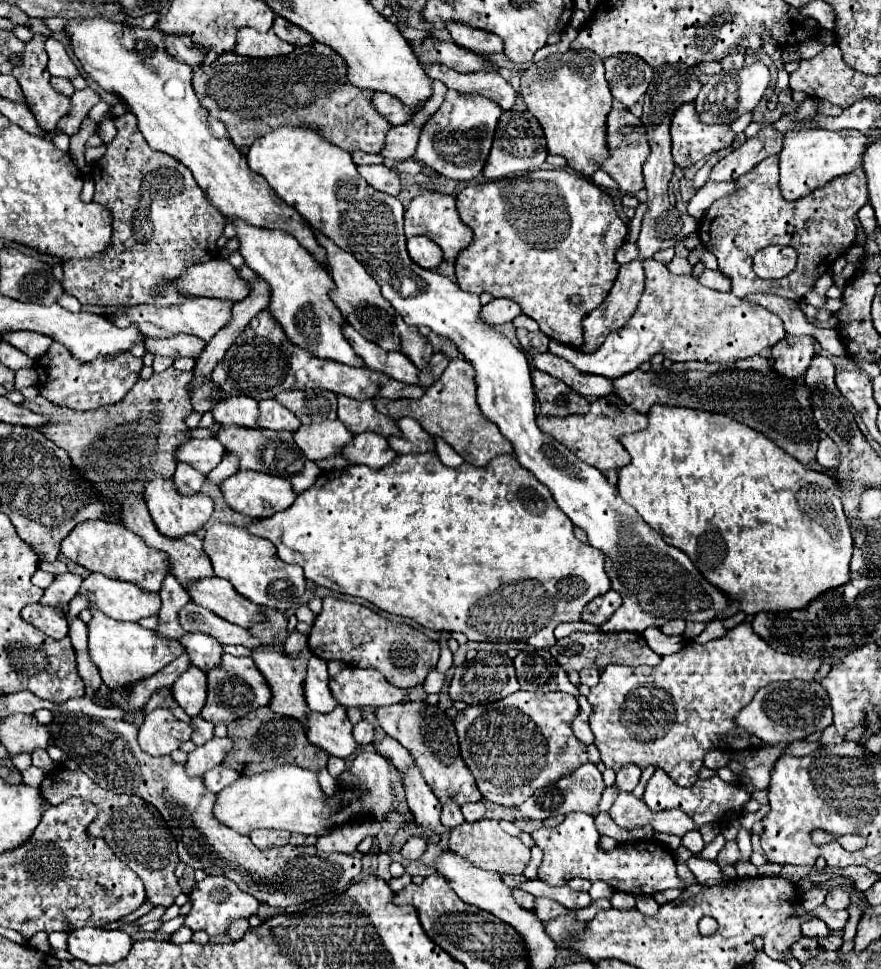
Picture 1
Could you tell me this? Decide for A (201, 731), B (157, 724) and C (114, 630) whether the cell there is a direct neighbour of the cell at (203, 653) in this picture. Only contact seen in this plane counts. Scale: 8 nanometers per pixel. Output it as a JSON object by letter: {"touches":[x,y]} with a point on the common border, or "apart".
{"A":"apart","B":"apart","C":{"touches":[182,645]}}

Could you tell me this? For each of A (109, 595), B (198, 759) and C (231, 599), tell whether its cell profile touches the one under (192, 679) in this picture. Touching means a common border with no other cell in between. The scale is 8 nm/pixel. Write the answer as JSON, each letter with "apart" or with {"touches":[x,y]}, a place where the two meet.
{"A":"apart","B":"apart","C":"apart"}

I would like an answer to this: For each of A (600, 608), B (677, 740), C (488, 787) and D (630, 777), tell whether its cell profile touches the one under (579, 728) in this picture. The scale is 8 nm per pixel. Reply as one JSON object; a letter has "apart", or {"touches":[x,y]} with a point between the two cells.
{"A":"apart","B":{"touches":[589,718]},"C":{"touches":[572,721]},"D":"apart"}

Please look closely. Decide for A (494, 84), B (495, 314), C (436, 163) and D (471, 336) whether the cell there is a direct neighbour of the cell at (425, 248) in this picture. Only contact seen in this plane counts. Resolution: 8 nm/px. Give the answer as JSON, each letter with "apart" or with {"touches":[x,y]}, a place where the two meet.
{"A":"apart","B":"apart","C":"apart","D":{"touches":[413,260]}}

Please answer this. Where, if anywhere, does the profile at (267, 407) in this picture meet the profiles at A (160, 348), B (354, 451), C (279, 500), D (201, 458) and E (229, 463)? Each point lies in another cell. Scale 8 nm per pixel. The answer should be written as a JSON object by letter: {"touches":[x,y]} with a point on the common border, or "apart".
{"A":"apart","B":"apart","C":"apart","D":"apart","E":"apart"}

